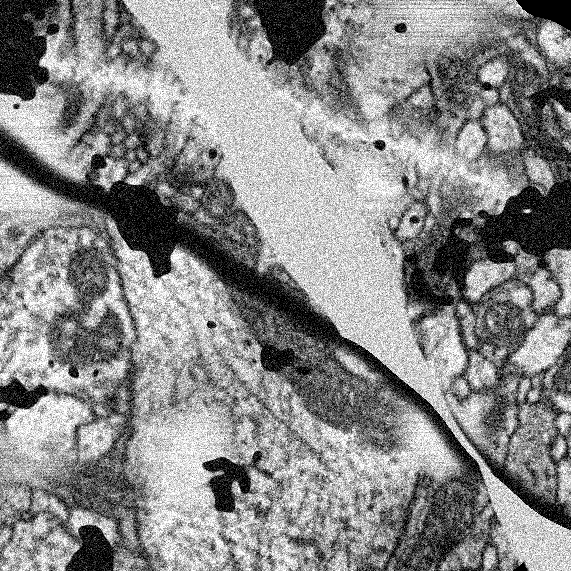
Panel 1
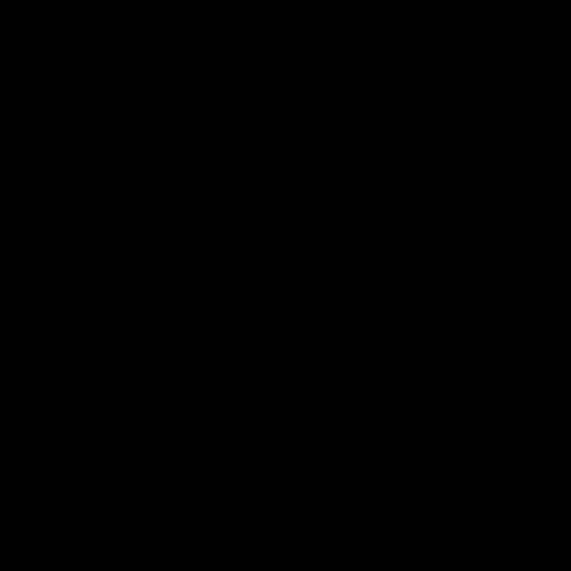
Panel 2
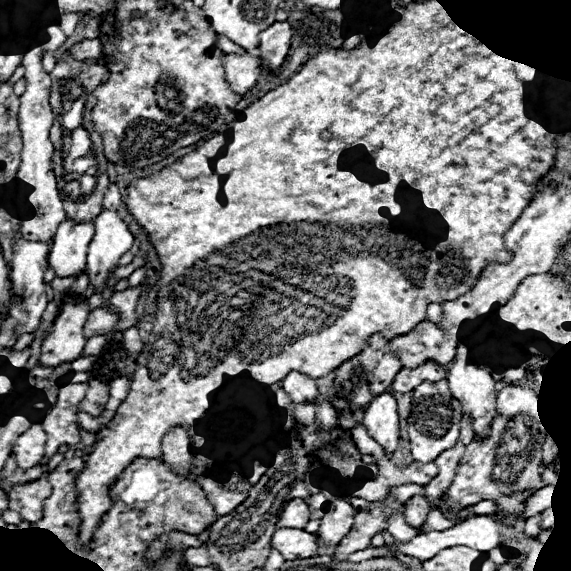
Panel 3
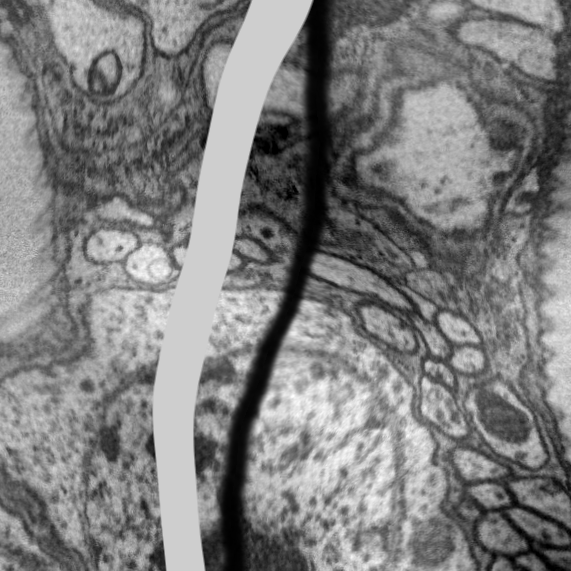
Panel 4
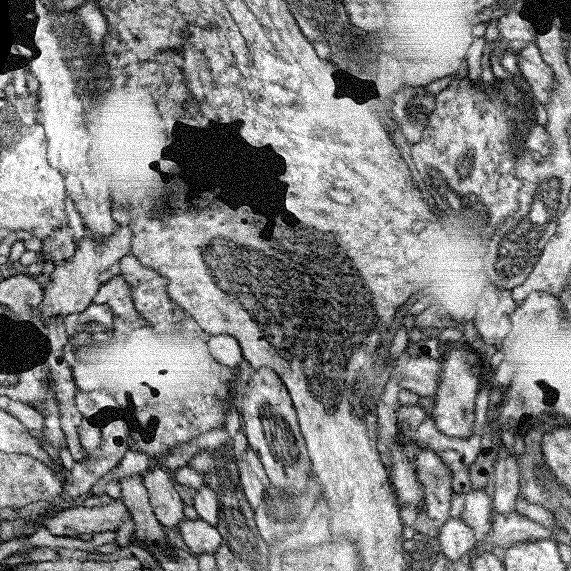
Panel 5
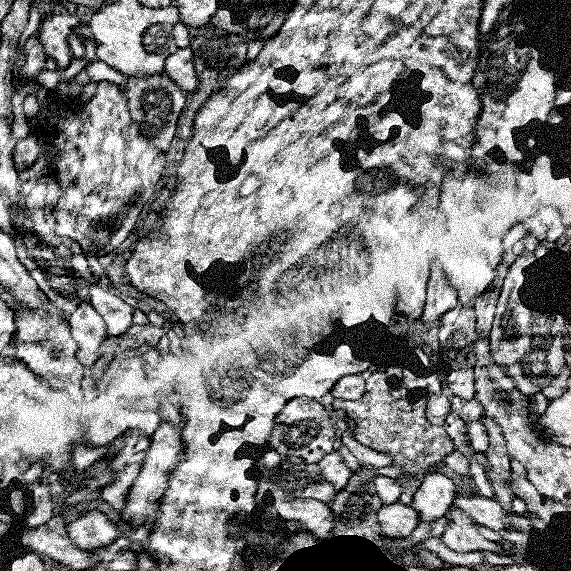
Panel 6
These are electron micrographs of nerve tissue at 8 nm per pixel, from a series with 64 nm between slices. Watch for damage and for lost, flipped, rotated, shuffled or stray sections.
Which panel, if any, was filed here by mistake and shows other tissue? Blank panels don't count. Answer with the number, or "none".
4

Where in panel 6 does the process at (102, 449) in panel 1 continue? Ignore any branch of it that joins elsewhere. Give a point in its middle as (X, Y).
(179, 67)

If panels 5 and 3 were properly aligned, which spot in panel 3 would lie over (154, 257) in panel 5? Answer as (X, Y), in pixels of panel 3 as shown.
(401, 316)

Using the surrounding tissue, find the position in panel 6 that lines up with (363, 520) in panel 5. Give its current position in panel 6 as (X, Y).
(212, 492)

